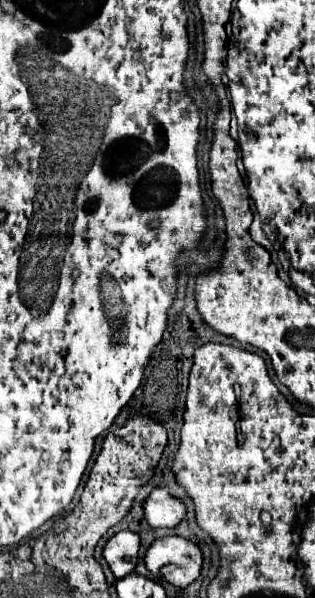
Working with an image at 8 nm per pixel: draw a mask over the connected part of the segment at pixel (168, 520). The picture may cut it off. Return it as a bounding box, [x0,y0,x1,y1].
[144,488,184,528]

